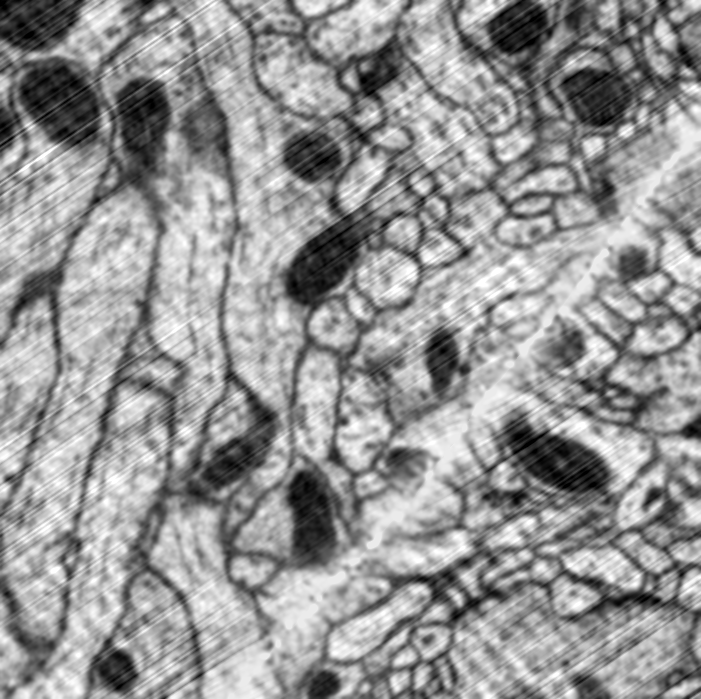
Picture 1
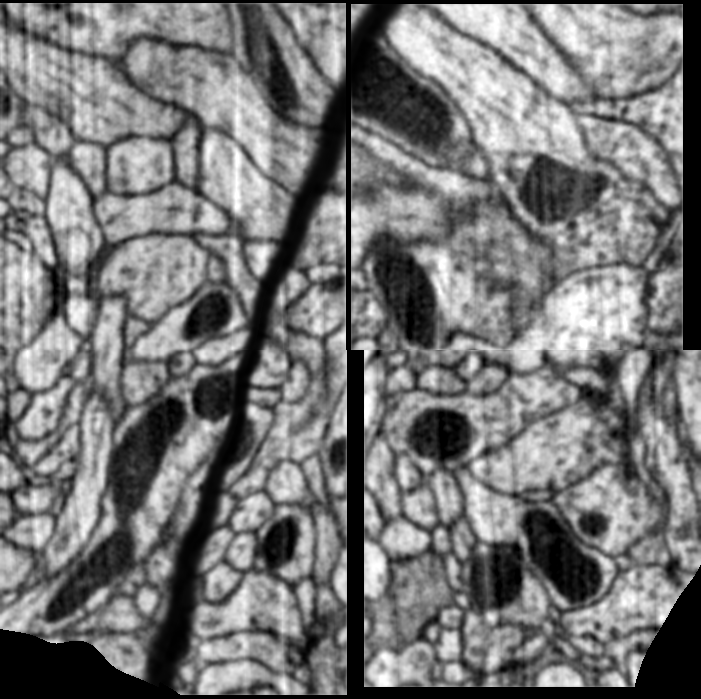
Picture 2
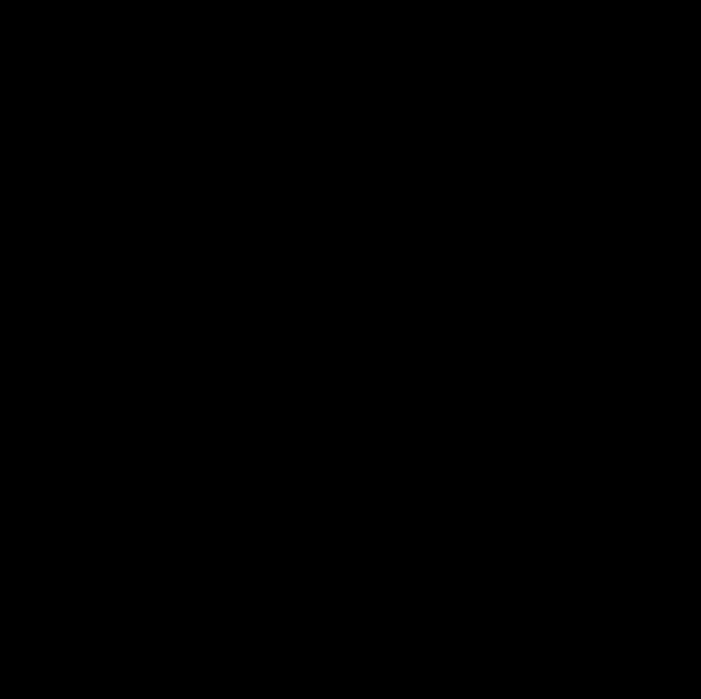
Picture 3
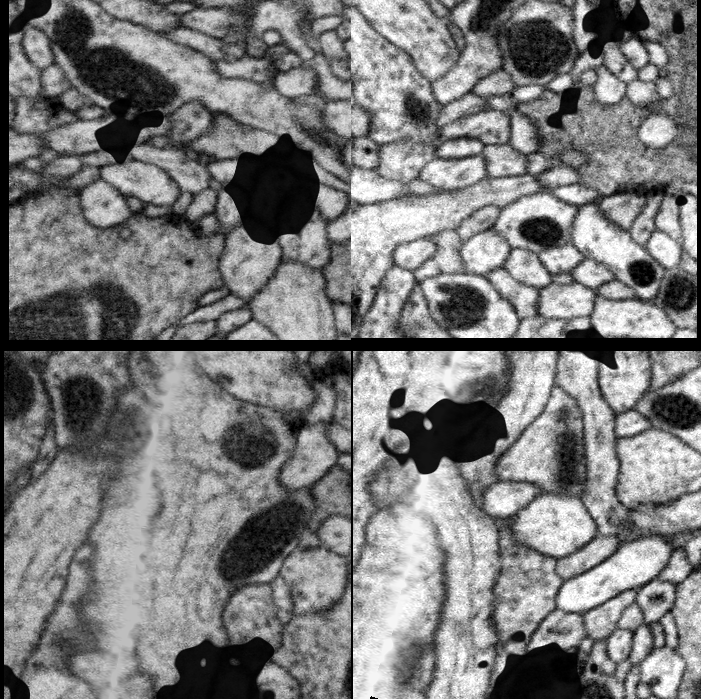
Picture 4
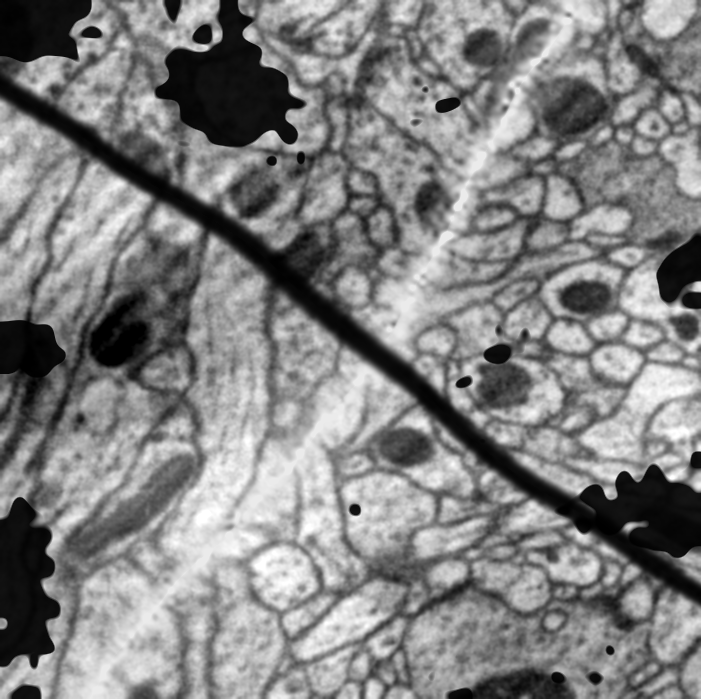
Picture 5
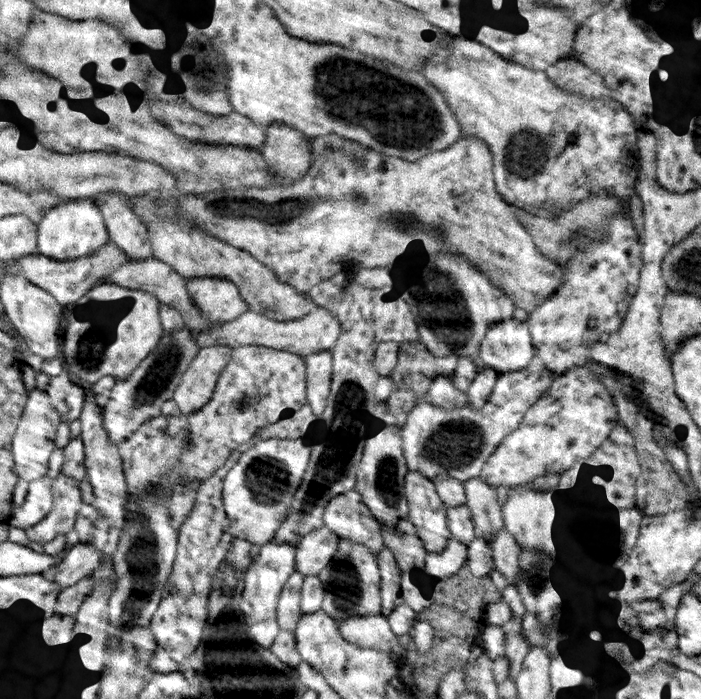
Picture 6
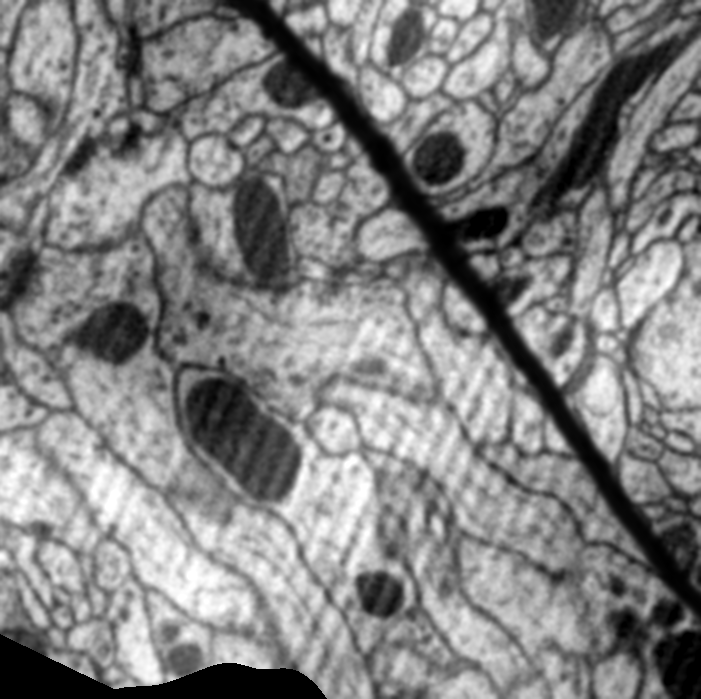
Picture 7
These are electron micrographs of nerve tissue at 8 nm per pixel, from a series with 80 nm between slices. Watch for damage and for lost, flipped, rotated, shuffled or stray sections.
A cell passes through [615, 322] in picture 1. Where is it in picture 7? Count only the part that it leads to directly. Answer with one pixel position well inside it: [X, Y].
[467, 78]

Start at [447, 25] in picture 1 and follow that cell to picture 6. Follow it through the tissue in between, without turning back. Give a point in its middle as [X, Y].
[571, 422]

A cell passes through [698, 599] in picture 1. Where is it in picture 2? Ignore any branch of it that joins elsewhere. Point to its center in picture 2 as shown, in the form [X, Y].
[31, 498]

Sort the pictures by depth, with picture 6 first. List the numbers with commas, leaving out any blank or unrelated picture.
6, 7, 2, 5, 4, 1

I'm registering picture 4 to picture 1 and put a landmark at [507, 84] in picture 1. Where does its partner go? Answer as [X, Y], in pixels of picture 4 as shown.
[443, 27]

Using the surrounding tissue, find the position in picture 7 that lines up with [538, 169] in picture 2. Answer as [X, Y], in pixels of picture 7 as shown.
[123, 361]

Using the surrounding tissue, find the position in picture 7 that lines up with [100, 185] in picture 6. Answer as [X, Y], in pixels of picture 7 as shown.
[531, 455]

